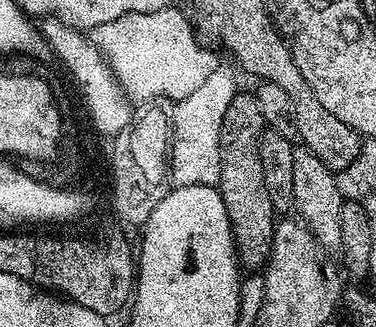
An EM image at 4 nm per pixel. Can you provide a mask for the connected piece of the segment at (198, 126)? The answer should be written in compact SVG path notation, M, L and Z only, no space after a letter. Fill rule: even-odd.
M218 66L207 76L206 81L198 90L192 92L189 103L174 107L171 118L171 128L175 132L181 128L185 137L189 136L189 128L193 132L201 132L201 136L209 136L209 144L205 144L205 156L176 156L171 159L171 178L179 186L207 184L216 185L221 176L221 159L219 158L219 130L222 129L223 116L226 114L227 106L231 104L232 98L236 96L237 86L232 72ZM189 104L189 105L188 105Z

